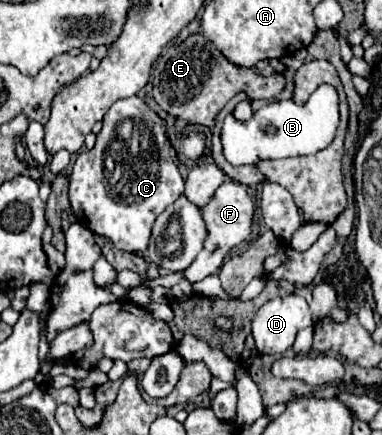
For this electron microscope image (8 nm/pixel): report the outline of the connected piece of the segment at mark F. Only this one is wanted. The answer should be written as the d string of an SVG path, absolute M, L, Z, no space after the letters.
M225 180L223 186L219 186L219 190L215 190L211 202L207 202L207 206L201 208L201 214L203 214L203 220L207 224L209 234L205 238L205 244L203 244L203 250L199 252L199 256L183 272L189 282L199 282L211 274L217 274L225 256L229 254L229 250L249 238L251 222L253 222L253 214L255 214L255 202L247 194L247 188L243 184L237 184L233 180Z

